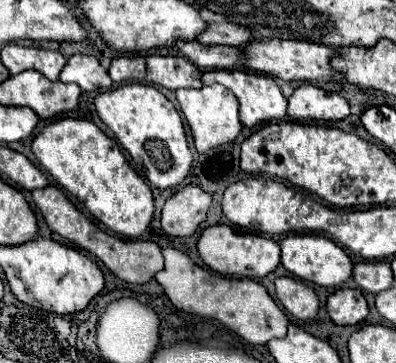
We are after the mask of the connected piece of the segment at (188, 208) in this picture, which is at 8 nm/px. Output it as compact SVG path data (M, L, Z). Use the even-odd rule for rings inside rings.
M187 185L167 199L161 225L171 237L191 237L197 227L205 221L211 205L211 195L197 185Z

